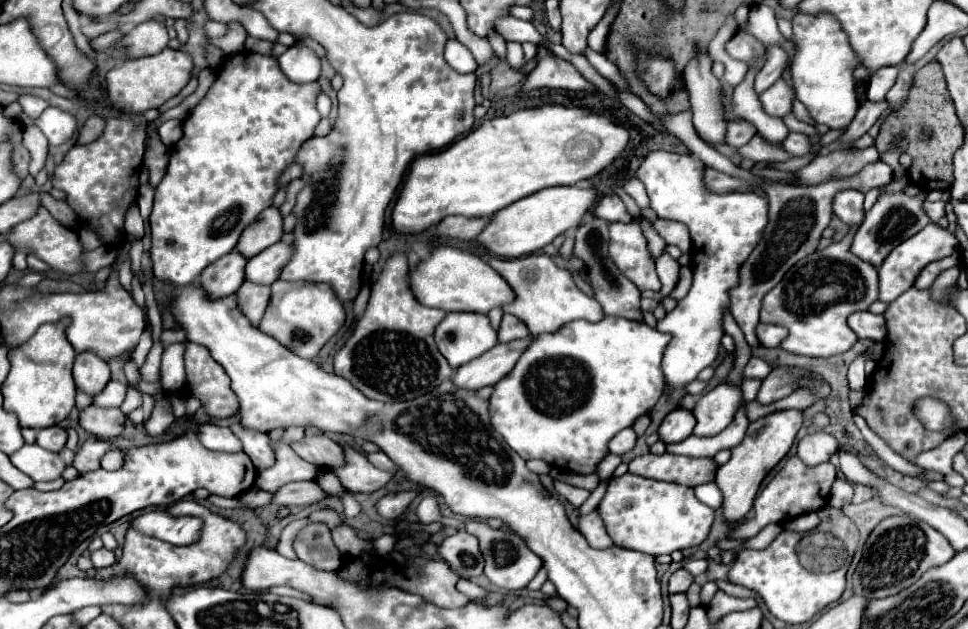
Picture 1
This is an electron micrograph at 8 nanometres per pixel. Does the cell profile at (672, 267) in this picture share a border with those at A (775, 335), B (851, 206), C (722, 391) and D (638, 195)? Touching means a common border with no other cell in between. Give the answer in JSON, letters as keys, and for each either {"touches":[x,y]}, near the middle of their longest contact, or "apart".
{"A":"apart","B":"apart","C":"apart","D":"apart"}

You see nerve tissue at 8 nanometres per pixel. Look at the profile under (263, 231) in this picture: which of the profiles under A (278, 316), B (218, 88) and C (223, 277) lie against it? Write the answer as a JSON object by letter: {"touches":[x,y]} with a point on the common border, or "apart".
{"A":"apart","B":{"touches":[249,224]},"C":{"touches":[240,254]}}

